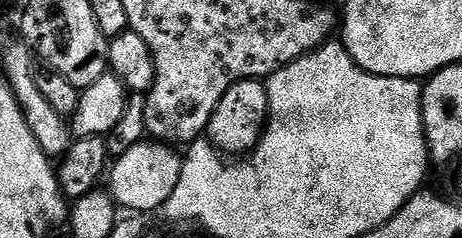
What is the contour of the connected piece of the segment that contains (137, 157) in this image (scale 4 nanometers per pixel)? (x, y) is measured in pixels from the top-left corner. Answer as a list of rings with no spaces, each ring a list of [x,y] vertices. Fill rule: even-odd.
[[[145,142],[128,148],[116,163],[113,162],[108,173],[109,196],[123,210],[126,208],[140,213],[154,210],[157,212],[163,208],[166,199],[173,194],[174,188],[178,185],[178,179],[181,178],[183,158],[179,152],[161,142]]]

